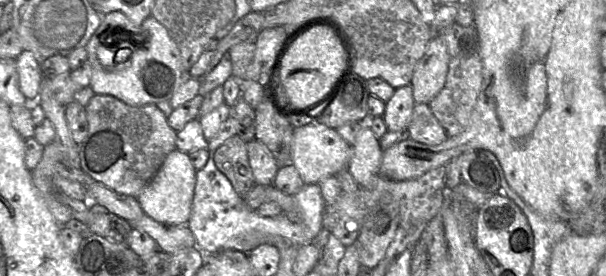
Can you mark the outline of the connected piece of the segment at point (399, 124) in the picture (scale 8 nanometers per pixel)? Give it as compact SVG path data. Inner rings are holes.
M410 85L395 89L392 97L385 103L385 111L382 116L387 130L407 130L415 104Z

